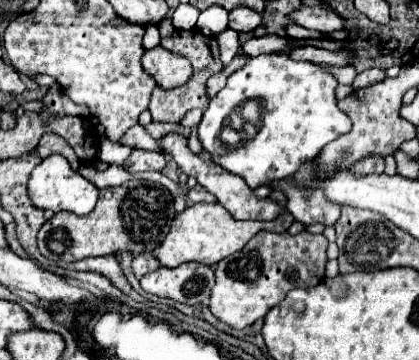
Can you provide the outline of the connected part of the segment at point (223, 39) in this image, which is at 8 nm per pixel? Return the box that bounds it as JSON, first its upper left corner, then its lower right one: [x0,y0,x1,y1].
[218,29,240,65]

